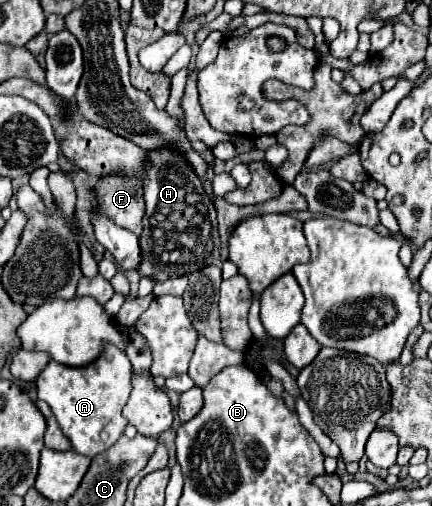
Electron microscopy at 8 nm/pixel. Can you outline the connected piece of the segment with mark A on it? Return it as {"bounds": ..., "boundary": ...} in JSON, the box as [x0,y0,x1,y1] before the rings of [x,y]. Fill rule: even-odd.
{"bounds":[37,348,131,458],"boundary":[[[109,348],[105,354],[95,358],[87,366],[63,366],[55,360],[51,360],[45,370],[37,376],[37,394],[41,400],[45,400],[63,434],[71,440],[73,450],[79,454],[85,454],[89,458],[105,452],[109,446],[113,446],[127,426],[127,420],[123,418],[121,410],[127,402],[127,396],[131,392],[131,362],[119,348]]]}

